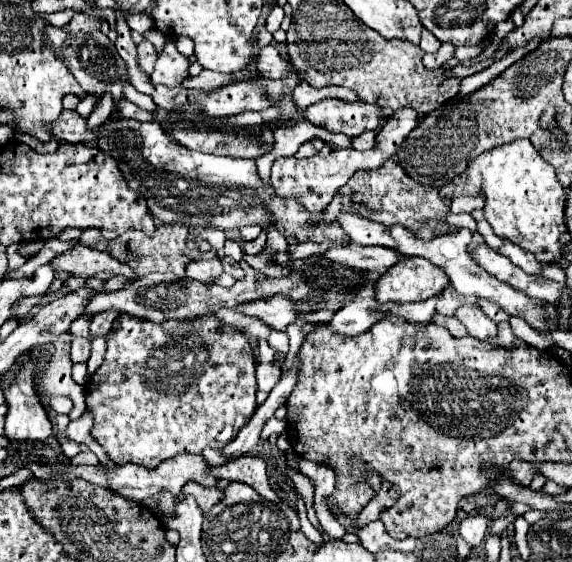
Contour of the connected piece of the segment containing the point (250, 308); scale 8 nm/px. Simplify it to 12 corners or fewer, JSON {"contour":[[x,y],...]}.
{"contour":[[285,295],[237,305],[277,331],[295,323],[293,301]]}

